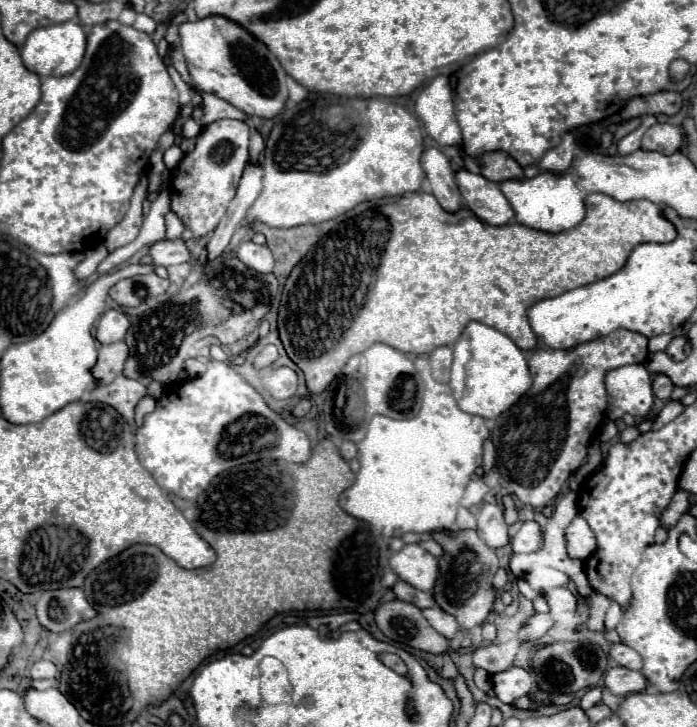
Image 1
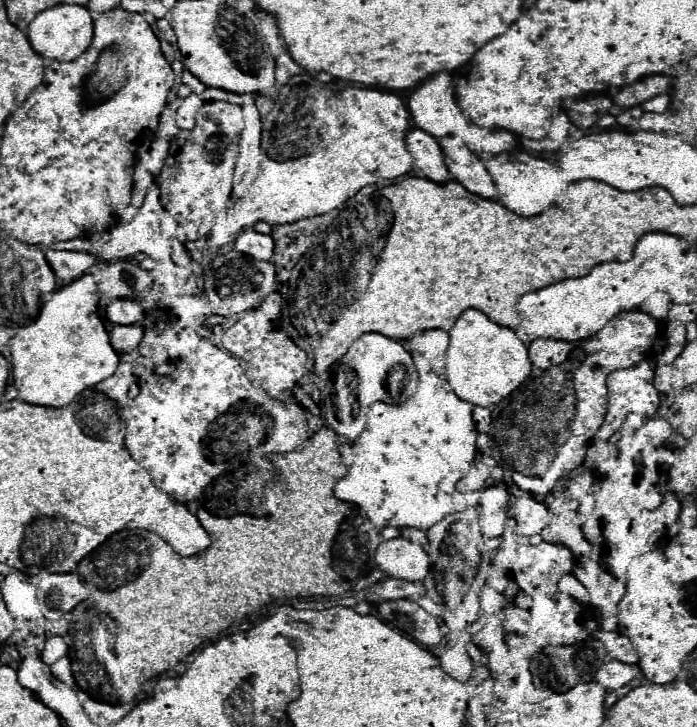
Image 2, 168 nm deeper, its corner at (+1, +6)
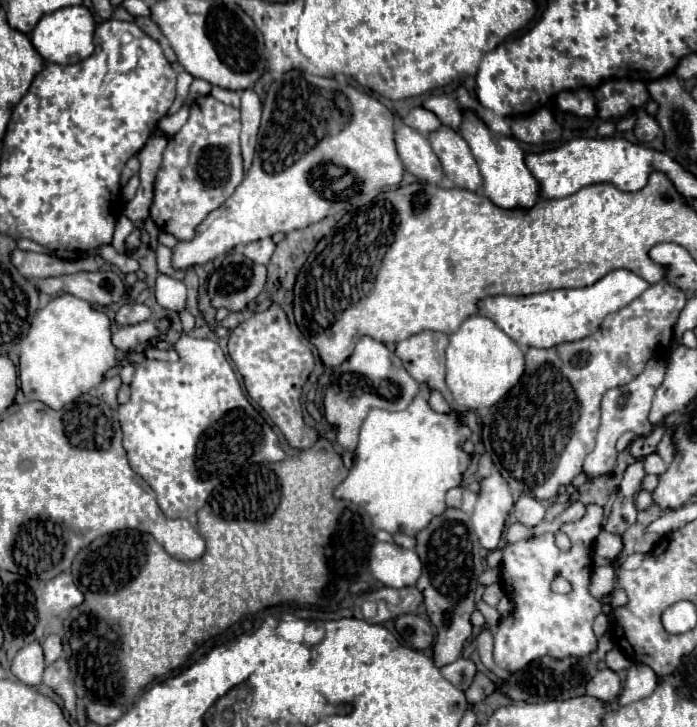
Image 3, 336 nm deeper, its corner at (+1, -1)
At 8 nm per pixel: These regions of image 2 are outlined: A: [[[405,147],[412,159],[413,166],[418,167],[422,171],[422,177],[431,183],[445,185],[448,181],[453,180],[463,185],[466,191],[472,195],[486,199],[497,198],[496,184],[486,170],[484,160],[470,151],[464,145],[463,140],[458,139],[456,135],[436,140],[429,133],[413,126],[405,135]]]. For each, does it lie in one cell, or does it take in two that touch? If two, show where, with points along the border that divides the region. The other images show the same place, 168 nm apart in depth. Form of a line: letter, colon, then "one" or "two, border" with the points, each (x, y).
A: two, border (439, 140), (445, 165), (449, 170), (451, 179)

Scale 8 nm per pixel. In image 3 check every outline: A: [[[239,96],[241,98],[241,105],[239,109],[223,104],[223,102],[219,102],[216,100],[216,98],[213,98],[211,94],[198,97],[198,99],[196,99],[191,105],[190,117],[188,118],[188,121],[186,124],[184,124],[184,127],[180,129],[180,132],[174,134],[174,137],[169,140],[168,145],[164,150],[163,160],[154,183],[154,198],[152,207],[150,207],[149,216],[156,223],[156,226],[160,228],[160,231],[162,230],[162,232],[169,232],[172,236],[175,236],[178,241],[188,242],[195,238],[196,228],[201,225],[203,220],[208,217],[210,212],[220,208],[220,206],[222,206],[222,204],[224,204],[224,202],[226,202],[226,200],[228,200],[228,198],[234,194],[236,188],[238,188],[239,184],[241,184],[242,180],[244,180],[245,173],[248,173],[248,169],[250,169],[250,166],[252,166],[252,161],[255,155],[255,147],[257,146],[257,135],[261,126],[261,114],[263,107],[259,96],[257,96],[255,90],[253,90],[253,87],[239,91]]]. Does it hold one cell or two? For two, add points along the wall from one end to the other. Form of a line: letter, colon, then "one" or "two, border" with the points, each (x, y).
A: two, border (239, 108), (240, 132), (238, 141), (242, 158), (242, 169), (245, 172)

